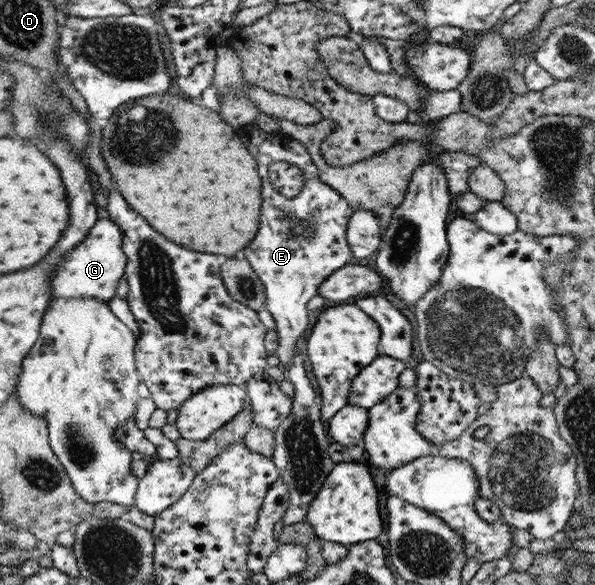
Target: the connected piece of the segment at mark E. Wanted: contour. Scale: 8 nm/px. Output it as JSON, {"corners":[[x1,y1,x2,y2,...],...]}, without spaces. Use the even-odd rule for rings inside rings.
{"corners":[[250,125,243,127,247,131,243,133,243,139,247,139,247,147,251,147,255,155,259,155,259,171,263,171,263,199,267,199,267,203,263,203,263,227,259,227,255,243,251,243,251,247,245,247,243,253,265,285,265,309,269,310,277,323,275,329,279,339,276,356,281,361,279,368,286,372,290,363,293,363,291,351,297,343,297,337,307,329,307,301,318,296,319,287,331,274,354,259,354,253,346,239,346,231,354,211,340,192,319,179,318,167,300,141,287,138,279,132,252,129],[275,161,293,163,305,174,303,189,291,199,283,197,267,179,269,164]]}

